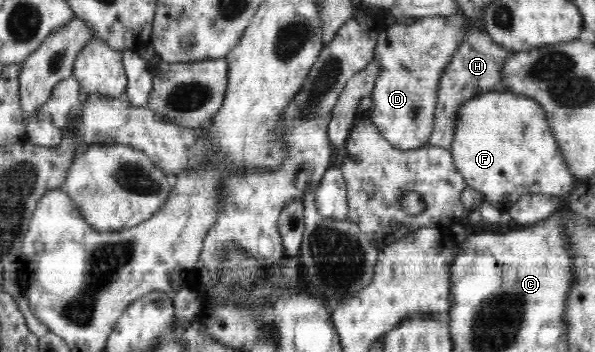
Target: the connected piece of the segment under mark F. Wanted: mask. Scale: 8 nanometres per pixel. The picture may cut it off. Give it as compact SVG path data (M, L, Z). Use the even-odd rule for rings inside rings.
M494 89L467 99L457 111L455 137L450 153L455 168L466 179L467 185L484 196L484 202L495 205L504 212L509 210L522 196L537 194L557 196L565 200L579 182L571 174L564 161L551 126L547 122L547 112L535 99L517 95L501 89Z

